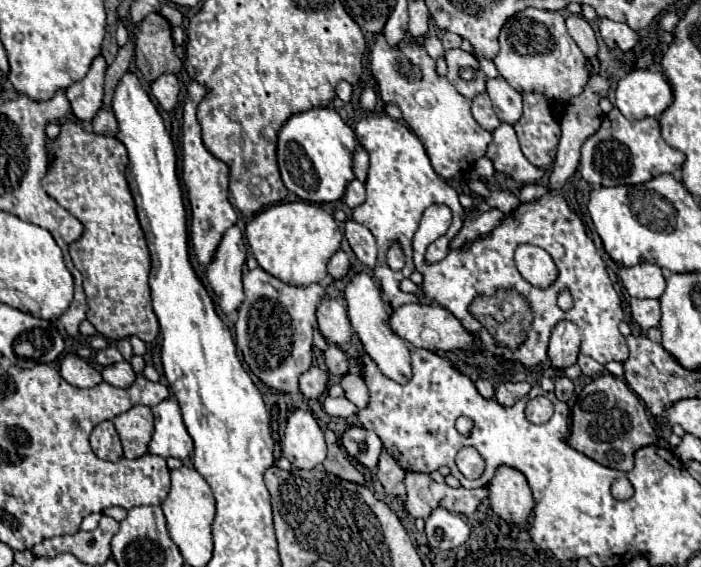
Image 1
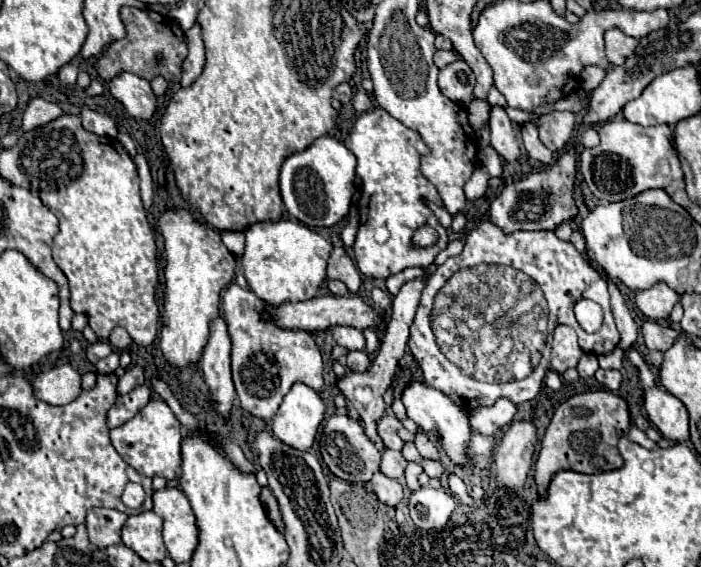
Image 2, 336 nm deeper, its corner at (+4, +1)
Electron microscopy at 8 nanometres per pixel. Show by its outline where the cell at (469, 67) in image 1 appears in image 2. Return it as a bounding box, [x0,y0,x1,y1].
[438,59,476,107]

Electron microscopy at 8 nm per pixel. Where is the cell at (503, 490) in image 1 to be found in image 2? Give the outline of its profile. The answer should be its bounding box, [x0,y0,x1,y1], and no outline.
[494,421,536,489]

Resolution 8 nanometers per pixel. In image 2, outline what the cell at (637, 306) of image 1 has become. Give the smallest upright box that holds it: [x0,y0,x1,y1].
[642,319,678,351]

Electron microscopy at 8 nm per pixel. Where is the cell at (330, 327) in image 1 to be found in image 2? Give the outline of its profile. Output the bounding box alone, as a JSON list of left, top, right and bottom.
[330,325,364,351]

